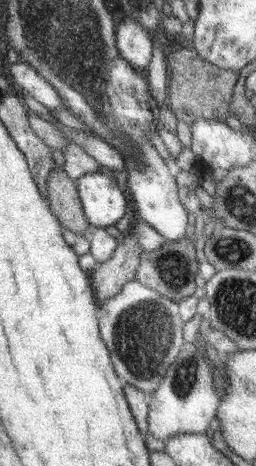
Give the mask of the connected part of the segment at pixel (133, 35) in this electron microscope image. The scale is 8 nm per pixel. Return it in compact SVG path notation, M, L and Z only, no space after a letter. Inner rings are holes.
M125 18L118 26L118 49L139 72L145 71L153 58L154 41L143 25Z

